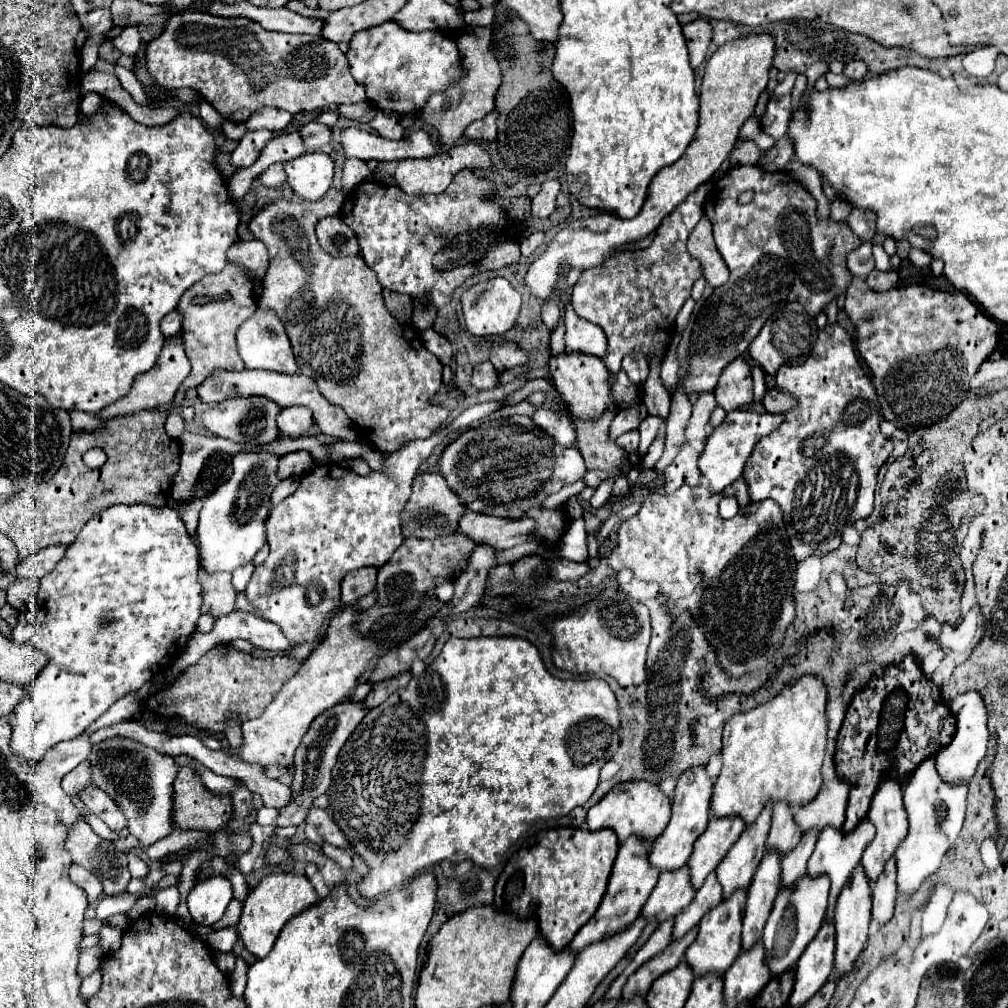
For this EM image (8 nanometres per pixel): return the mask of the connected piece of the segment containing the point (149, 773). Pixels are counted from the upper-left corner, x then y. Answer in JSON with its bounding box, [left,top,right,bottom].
[89,737,179,849]

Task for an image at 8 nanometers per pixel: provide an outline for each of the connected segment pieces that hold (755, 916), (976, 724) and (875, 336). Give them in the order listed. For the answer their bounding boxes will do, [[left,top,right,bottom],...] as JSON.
[[743,851,781,951],[937,691,989,783],[845,277,1001,431]]

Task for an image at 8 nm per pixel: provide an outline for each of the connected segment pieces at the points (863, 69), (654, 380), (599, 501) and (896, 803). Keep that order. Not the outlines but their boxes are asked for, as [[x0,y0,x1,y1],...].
[[845,61,869,83],[643,357,671,417],[591,479,611,509],[861,779,907,881]]

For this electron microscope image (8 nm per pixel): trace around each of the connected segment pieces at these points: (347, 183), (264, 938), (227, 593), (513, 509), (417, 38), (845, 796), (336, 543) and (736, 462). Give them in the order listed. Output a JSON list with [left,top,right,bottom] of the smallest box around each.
[[343,159,371,193],[239,873,319,957],[199,567,235,617],[439,415,587,545],[349,21,461,115],[793,777,849,831],[245,401,501,643],[699,411,783,493]]

